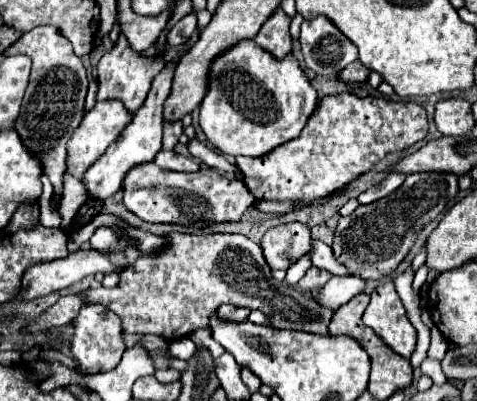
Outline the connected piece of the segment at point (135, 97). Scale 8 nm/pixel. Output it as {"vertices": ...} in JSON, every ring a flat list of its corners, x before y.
{"vertices":[[119,37,117,45,111,51,107,51,97,65,97,81,99,81,97,101,119,99,129,113,135,113,143,105,145,95,149,91,149,83,153,81,153,75,157,75,159,69,161,69,161,55,143,59,143,55,137,55,133,49,129,49,125,37]]}

